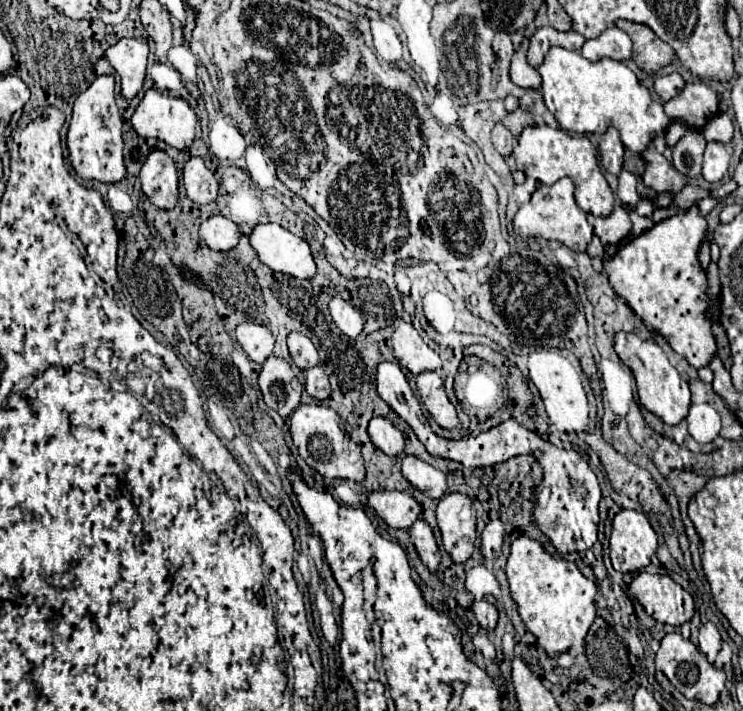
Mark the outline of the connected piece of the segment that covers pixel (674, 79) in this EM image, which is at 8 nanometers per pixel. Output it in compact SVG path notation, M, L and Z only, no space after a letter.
M677 72L661 76L661 78L655 78L655 92L663 102L677 96L683 90L683 86L685 86L685 80Z

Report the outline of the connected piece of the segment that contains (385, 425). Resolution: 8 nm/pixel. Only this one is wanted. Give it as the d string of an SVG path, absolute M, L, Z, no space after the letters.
M373 418L369 422L371 442L387 456L399 456L405 446L405 438L399 428L395 428L387 418Z

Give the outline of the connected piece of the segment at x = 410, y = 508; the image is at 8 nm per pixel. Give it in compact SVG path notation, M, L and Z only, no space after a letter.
M377 490L369 494L369 504L393 528L409 528L421 514L413 490Z

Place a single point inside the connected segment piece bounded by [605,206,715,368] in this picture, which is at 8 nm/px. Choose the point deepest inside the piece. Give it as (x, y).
(658, 273)

